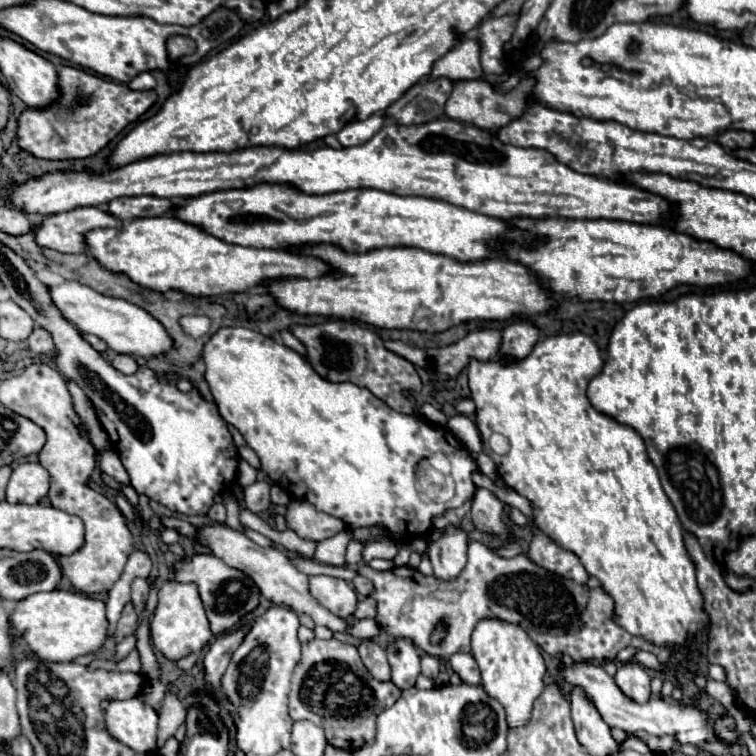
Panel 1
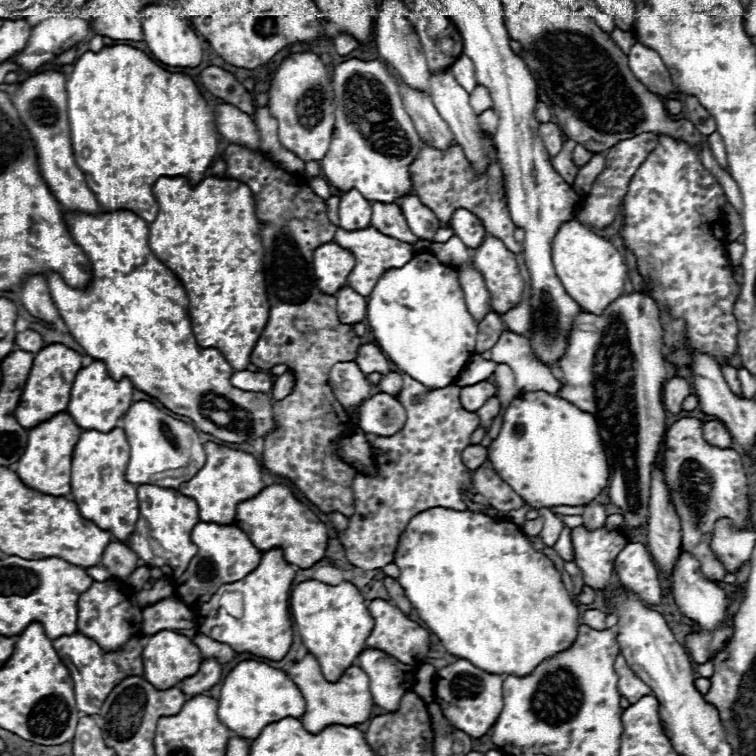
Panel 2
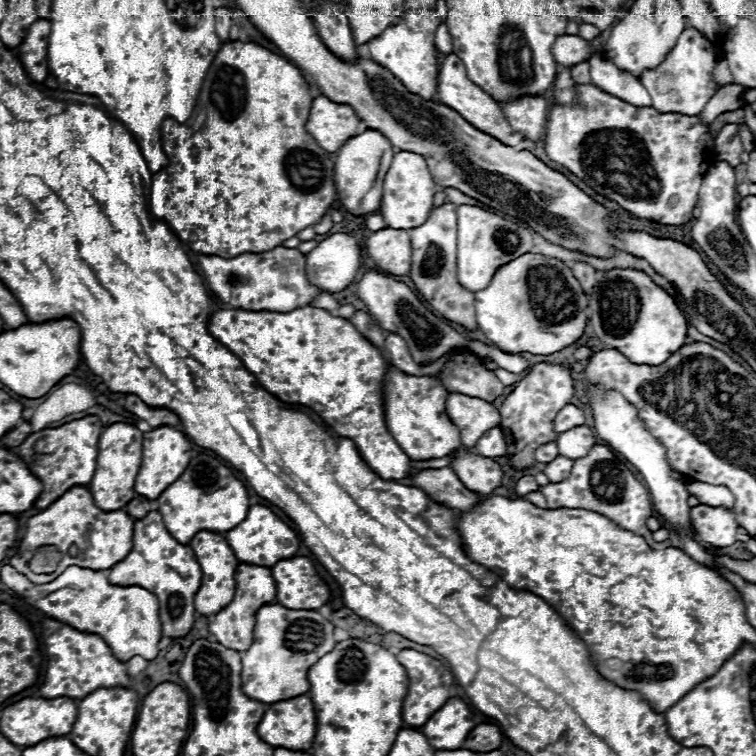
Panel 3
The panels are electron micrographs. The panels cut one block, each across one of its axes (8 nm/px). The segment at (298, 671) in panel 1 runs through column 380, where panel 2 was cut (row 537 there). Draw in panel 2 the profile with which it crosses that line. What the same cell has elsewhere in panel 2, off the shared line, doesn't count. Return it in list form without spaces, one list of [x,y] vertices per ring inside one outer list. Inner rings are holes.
[[[680,418],[676,420],[666,436],[664,436],[664,474],[666,482],[672,492],[672,502],[676,506],[676,514],[680,516],[680,530],[682,530],[682,550],[692,552],[702,542],[710,542],[712,538],[712,526],[718,518],[726,516],[734,522],[738,528],[748,528],[748,478],[742,464],[742,456],[736,450],[720,450],[716,446],[710,446],[702,438],[702,422],[698,418]]]

